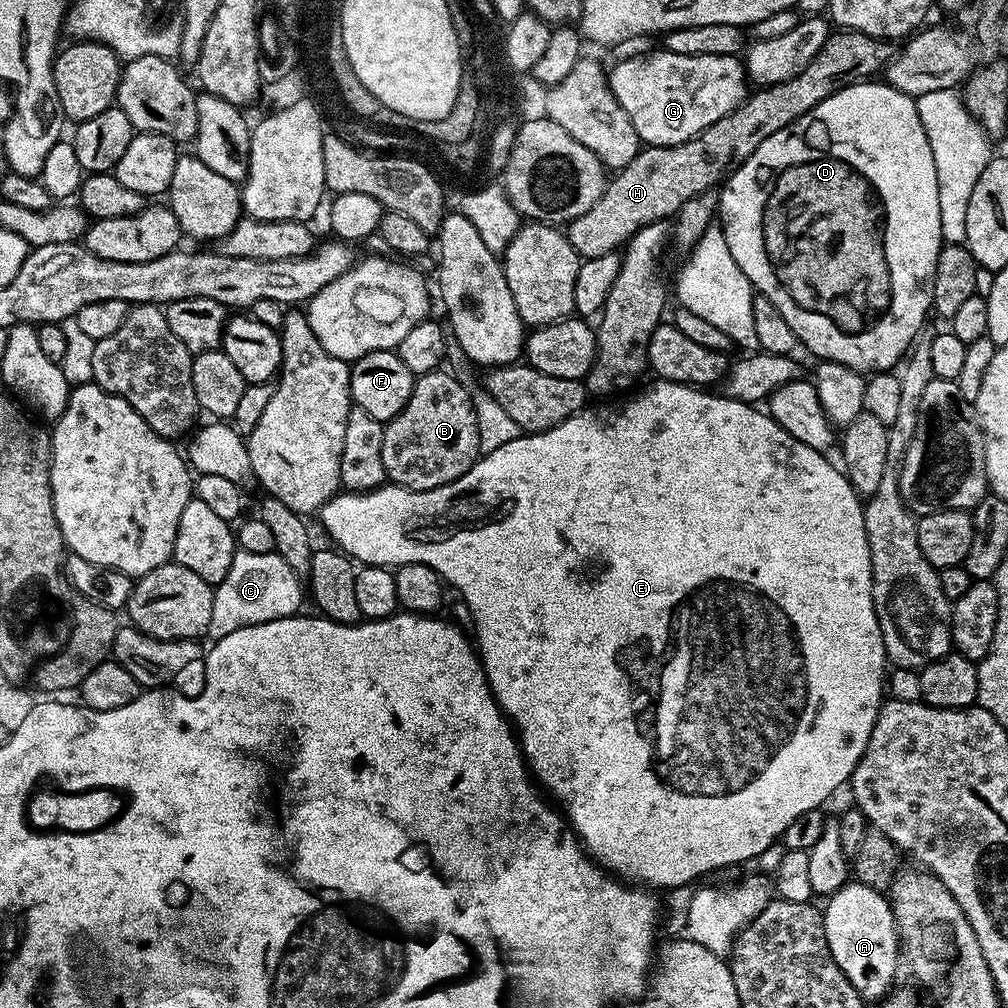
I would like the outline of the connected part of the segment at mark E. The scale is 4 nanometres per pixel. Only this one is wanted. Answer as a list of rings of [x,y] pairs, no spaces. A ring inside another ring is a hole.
[[[657,379],[655,383],[653,388],[644,388],[637,396],[629,395],[629,400],[617,408],[589,407],[544,432],[521,434],[514,442],[506,442],[506,446],[498,446],[498,450],[483,453],[476,465],[466,474],[462,474],[462,478],[446,486],[438,486],[425,492],[412,492],[408,488],[388,482],[371,492],[341,491],[320,507],[318,519],[324,523],[329,538],[333,540],[331,543],[343,549],[353,561],[361,560],[359,563],[364,566],[399,566],[422,562],[434,569],[444,579],[445,585],[452,587],[453,584],[460,591],[460,596],[472,615],[472,624],[476,627],[474,644],[488,676],[492,697],[500,705],[500,711],[514,725],[520,751],[524,754],[528,771],[534,777],[535,783],[559,805],[567,823],[575,832],[576,839],[595,863],[625,882],[661,890],[660,888],[680,888],[707,872],[716,872],[719,868],[728,868],[731,864],[740,864],[743,860],[752,860],[755,856],[762,855],[775,840],[777,843],[783,837],[786,826],[790,826],[790,822],[794,822],[798,814],[806,814],[806,810],[827,805],[827,800],[843,784],[845,787],[851,781],[852,771],[856,769],[866,750],[866,742],[870,742],[878,710],[886,696],[886,657],[872,597],[872,563],[866,538],[864,504],[843,471],[837,465],[835,468],[827,460],[829,457],[825,453],[806,446],[806,442],[798,442],[798,438],[782,430],[782,426],[778,426],[778,422],[759,407],[743,404],[740,400],[732,400],[723,394],[715,396],[712,393],[715,391],[705,390],[700,386],[675,384],[661,379]]]

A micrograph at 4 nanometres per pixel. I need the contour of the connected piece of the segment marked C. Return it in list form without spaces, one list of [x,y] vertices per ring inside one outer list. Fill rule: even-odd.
[[[238,550],[230,562],[230,570],[226,570],[226,578],[215,585],[214,611],[210,613],[208,636],[217,641],[246,626],[258,626],[262,622],[295,616],[301,611],[300,603],[303,600],[306,600],[306,592],[301,577],[296,576],[290,566],[286,566],[276,551],[270,554],[250,554]]]

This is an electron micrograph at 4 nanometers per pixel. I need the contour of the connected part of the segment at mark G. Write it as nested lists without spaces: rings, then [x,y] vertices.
[[[657,50],[645,56],[628,56],[608,72],[608,85],[634,122],[638,138],[648,146],[674,146],[697,136],[706,126],[730,114],[750,95],[743,63],[734,56],[674,54]]]

